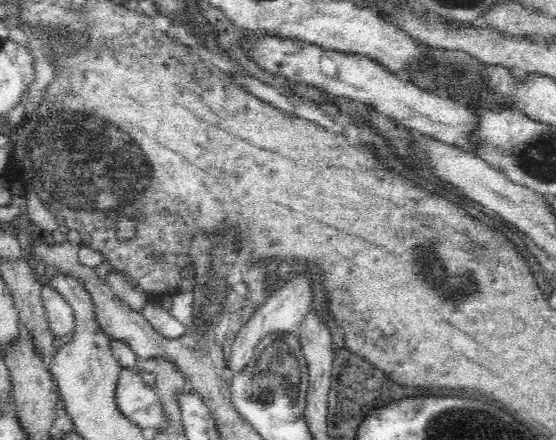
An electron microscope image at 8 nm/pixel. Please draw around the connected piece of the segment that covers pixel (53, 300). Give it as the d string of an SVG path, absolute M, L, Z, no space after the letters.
M44 285L41 288L42 300L48 317L49 328L52 331L56 343L74 331L74 310L65 301L65 298L51 286Z

